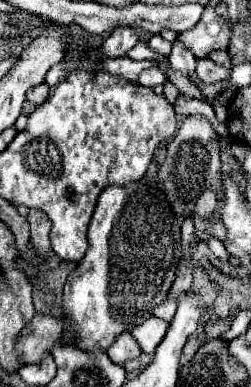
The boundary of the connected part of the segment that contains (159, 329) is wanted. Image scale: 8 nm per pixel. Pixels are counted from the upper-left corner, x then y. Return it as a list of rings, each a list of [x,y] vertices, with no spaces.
[[[149,317],[141,325],[137,325],[131,331],[131,335],[139,343],[139,347],[143,349],[143,353],[153,353],[155,347],[161,343],[161,339],[163,339],[163,335],[167,331],[167,325],[169,323],[165,323],[159,317]]]

